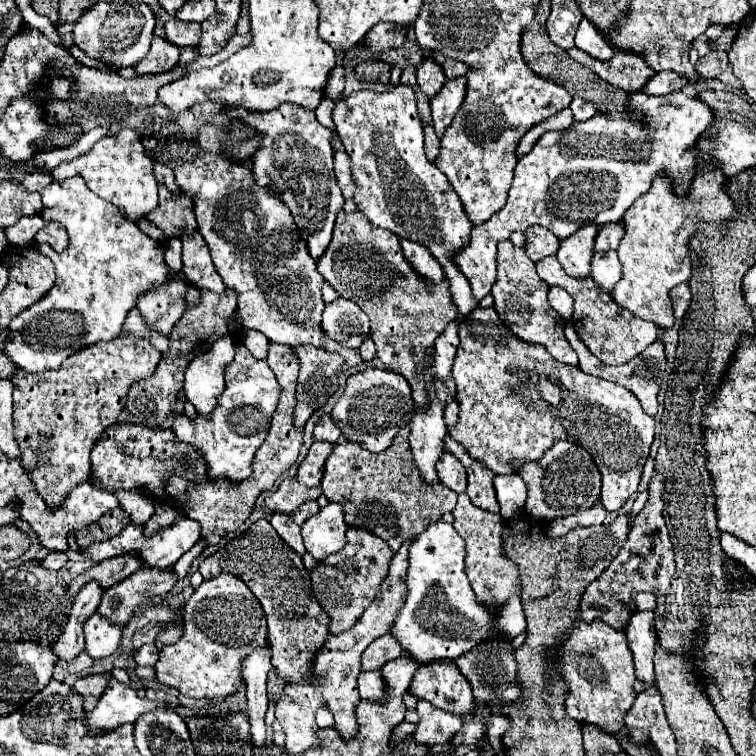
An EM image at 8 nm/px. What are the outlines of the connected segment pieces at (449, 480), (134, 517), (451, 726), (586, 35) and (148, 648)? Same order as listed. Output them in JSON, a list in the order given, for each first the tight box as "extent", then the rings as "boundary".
[{"extent":[435,451,467,493],"boundary":[[[443,451],[441,459],[435,463],[437,467],[437,477],[439,481],[453,489],[455,493],[463,493],[467,487],[467,473],[465,467],[459,463],[459,459],[455,455],[449,455],[449,451]]]},{"extent":[113,491,155,525],"boundary":[[[113,491],[113,495],[119,499],[119,505],[125,507],[131,521],[137,525],[147,523],[151,519],[151,515],[155,513],[153,503],[141,495],[137,495],[135,491]]]},{"extent":[413,701,463,745],"boundary":[[[419,701],[417,713],[421,719],[413,737],[425,745],[449,743],[449,739],[453,739],[453,735],[461,729],[463,723],[463,719],[457,719],[457,715],[449,715],[449,711],[441,711],[429,701]]]},{"extent":[575,19,613,59],"boundary":[[[583,19],[577,35],[575,35],[575,47],[579,47],[581,51],[589,53],[595,59],[611,59],[613,57],[613,49],[609,47],[609,43],[605,39],[601,39],[599,31],[595,29],[595,25],[589,19]]]},{"extent":[133,645,159,667],"boundary":[[[143,645],[141,649],[137,649],[133,653],[133,659],[137,665],[151,665],[153,667],[153,663],[157,663],[157,659],[159,659],[159,649],[155,645]]]}]

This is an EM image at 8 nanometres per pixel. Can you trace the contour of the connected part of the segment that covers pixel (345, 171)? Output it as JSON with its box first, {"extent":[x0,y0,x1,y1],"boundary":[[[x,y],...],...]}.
{"extent":[333,149,355,199],"boundary":[[[337,149],[333,153],[333,159],[335,159],[335,177],[337,177],[337,183],[343,191],[343,197],[351,199],[353,191],[355,191],[355,185],[353,185],[351,171],[349,171],[349,155],[345,153],[345,149]]]}

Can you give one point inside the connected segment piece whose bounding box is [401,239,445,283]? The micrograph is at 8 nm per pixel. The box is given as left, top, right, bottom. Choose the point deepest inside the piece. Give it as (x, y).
(419, 258)

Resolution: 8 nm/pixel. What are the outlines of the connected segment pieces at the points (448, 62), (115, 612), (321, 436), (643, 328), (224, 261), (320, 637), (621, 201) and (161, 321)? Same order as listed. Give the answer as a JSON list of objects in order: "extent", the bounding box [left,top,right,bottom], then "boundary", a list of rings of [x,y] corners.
[{"extent":[433,53,467,79],"boundary":[[[433,53],[433,59],[443,67],[447,79],[455,79],[455,77],[461,77],[467,73],[467,65],[457,61],[457,59],[449,59],[449,57],[443,57],[441,53]]]},{"extent":[97,567,175,627],"boundary":[[[141,567],[125,581],[109,587],[101,595],[101,603],[97,607],[99,615],[105,615],[111,623],[117,623],[119,627],[125,627],[131,619],[131,611],[143,601],[147,603],[153,597],[165,595],[175,585],[173,569],[157,571],[149,567]]]},{"extent":[315,415,341,443],"boundary":[[[323,415],[319,421],[317,421],[317,425],[315,425],[315,439],[317,441],[329,441],[329,443],[337,443],[339,441],[339,437],[341,437],[341,431],[339,431],[339,427],[333,423],[333,419],[331,419],[331,415]]]},{"extent":[537,255,659,365],"boundary":[[[555,255],[545,257],[543,261],[539,261],[537,263],[537,273],[545,283],[559,285],[559,287],[563,287],[571,293],[571,297],[575,299],[575,313],[571,317],[571,323],[573,323],[579,339],[587,345],[587,349],[599,361],[603,361],[607,365],[627,363],[629,359],[637,357],[647,345],[651,345],[659,339],[659,327],[655,323],[639,319],[631,311],[625,311],[623,307],[617,307],[617,303],[613,303],[611,295],[607,291],[601,291],[601,287],[597,287],[597,283],[593,283],[591,277],[585,277],[585,279],[569,277],[563,271],[563,267],[559,265]]]},{"extent":[173,151,325,347],"boundary":[[[205,151],[191,163],[173,167],[177,185],[195,199],[199,231],[211,249],[217,273],[239,295],[237,313],[245,329],[263,333],[283,345],[311,343],[323,347],[321,285],[325,279],[309,257],[293,217],[285,203],[269,189],[259,187],[245,165],[237,165],[219,153]]]},{"extent":[199,519,329,681],"boundary":[[[267,519],[255,521],[247,531],[243,531],[241,535],[231,539],[217,553],[205,557],[201,561],[201,565],[199,565],[199,571],[201,571],[203,579],[213,579],[219,573],[231,573],[235,577],[241,577],[245,581],[245,585],[253,591],[253,595],[259,599],[259,603],[261,603],[261,607],[265,611],[267,625],[269,625],[271,663],[277,669],[277,675],[283,681],[311,679],[309,671],[313,671],[313,657],[319,651],[319,647],[325,643],[325,639],[329,637],[329,615],[321,609],[321,605],[317,603],[317,599],[315,599],[315,595],[311,591],[309,571],[303,567],[301,557],[277,535],[277,531],[271,527],[271,523]]]},{"extent":[455,91,713,299],"boundary":[[[637,91],[629,97],[627,105],[629,113],[637,115],[613,117],[595,113],[593,119],[573,123],[565,131],[545,133],[533,151],[519,161],[507,207],[481,227],[473,227],[471,241],[455,255],[455,263],[469,279],[477,299],[491,293],[497,243],[509,239],[513,231],[541,225],[553,231],[557,239],[567,239],[581,225],[621,221],[626,210],[649,191],[653,179],[661,173],[673,181],[673,193],[685,197],[687,187],[691,187],[697,175],[695,155],[691,153],[693,145],[705,127],[713,123],[709,107],[697,97],[687,97],[683,91],[671,91],[661,97]]]},{"extent":[135,271,191,335],"boundary":[[[181,271],[169,273],[161,287],[147,291],[137,299],[135,309],[145,315],[149,327],[161,331],[161,335],[169,335],[185,311],[185,291],[189,285],[191,283],[185,281]]]}]

